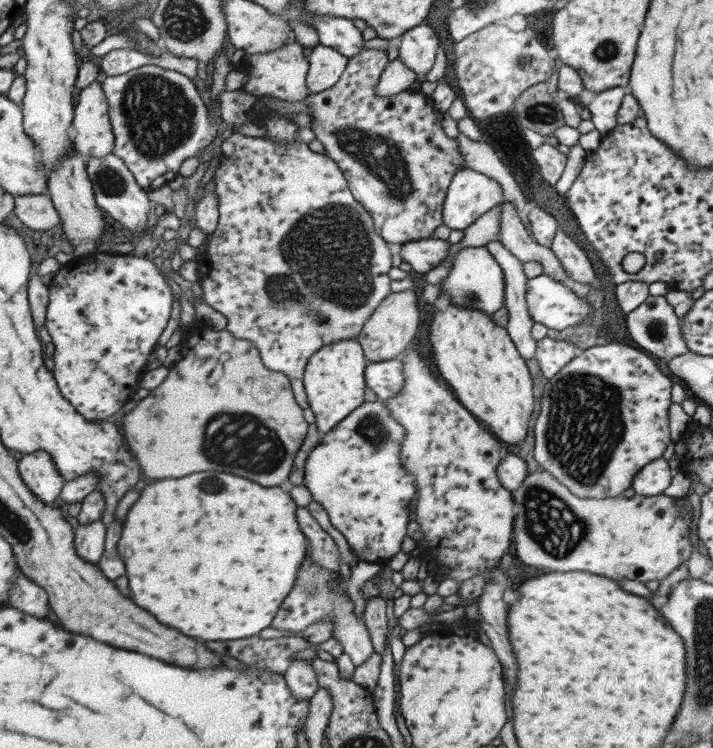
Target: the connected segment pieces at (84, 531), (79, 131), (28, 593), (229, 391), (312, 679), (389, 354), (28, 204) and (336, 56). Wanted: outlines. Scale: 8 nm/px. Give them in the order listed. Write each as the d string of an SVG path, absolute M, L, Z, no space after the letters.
M97 520L85 524L78 524L74 530L73 546L77 553L85 562L96 566L101 552L103 552L103 540L105 526Z
M96 81L79 92L73 108L70 133L74 150L85 159L112 153L113 133L107 103Z
M19 570L17 571L18 574L9 589L9 603L7 604L27 616L45 618L49 614L45 591L23 576Z
M225 329L211 334L189 336L189 340L185 338L179 343L180 360L168 367L164 380L121 418L119 429L124 443L135 454L147 478L181 478L191 472L215 470L247 478L261 486L278 486L288 479L293 457L307 432L302 408L292 395L286 375L265 368L257 348L249 340L237 340Z
M313 658L309 660L294 659L283 673L287 690L294 698L308 700L318 689L317 677L313 673L312 660Z
M409 289L389 293L379 301L368 319L362 324L359 335L356 337L365 360L372 363L395 359L409 346L419 324L415 299L415 293Z
M47 195L13 197L15 216L31 230L49 230L60 223L57 211Z
M317 43L308 58L305 86L308 95L315 95L337 83L346 68L347 58L332 48Z

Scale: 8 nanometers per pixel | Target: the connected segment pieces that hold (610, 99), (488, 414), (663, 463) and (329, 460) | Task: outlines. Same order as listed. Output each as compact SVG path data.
M614 87L595 94L595 98L587 105L585 115L595 130L599 131L601 138L616 126L616 112L625 93L626 88Z
M449 304L445 310L433 313L429 343L435 368L453 390L459 404L501 442L521 442L533 412L531 376L505 327L497 326L490 315L480 310Z
M663 457L657 458L645 464L639 472L636 472L631 481L631 488L635 495L655 496L662 494L669 486L674 472L669 469L669 464Z
M380 399L363 401L353 412L341 419L331 431L320 435L318 443L309 451L303 465L303 482L312 500L325 510L331 526L347 541L358 561L385 564L401 552L401 543L409 524L409 504L415 494L414 478L400 464L401 441L405 431L389 414Z

